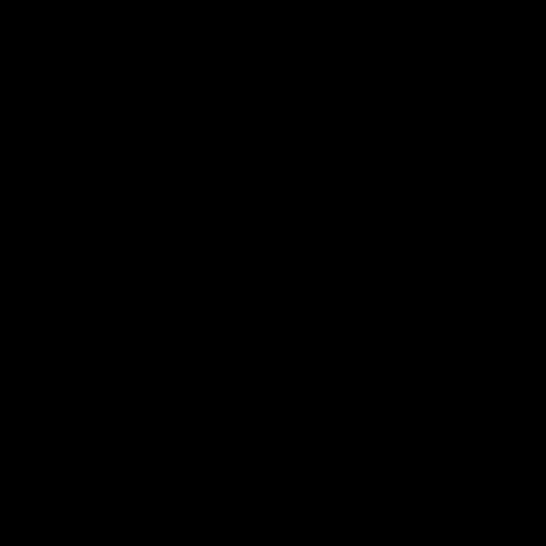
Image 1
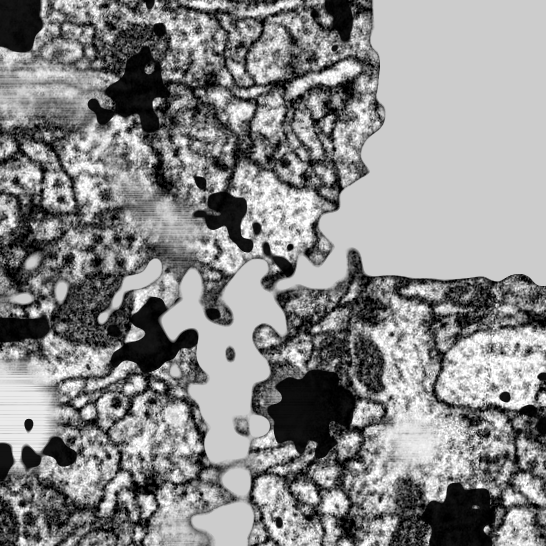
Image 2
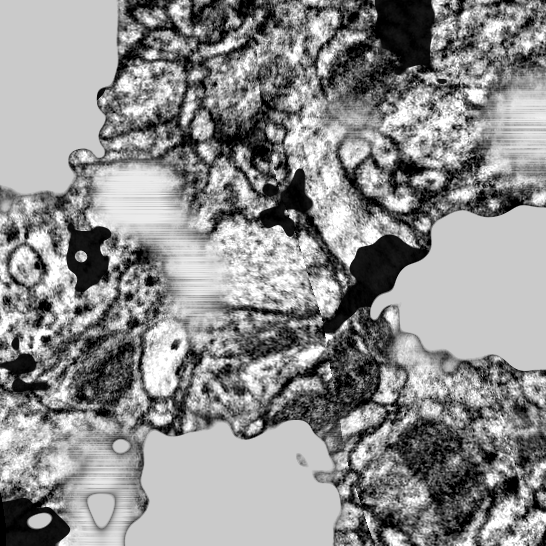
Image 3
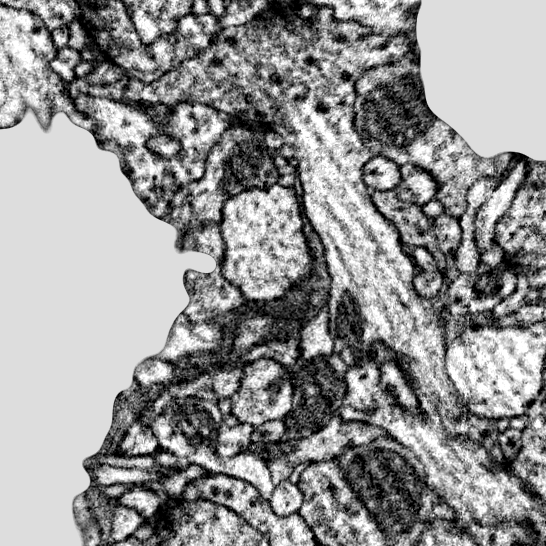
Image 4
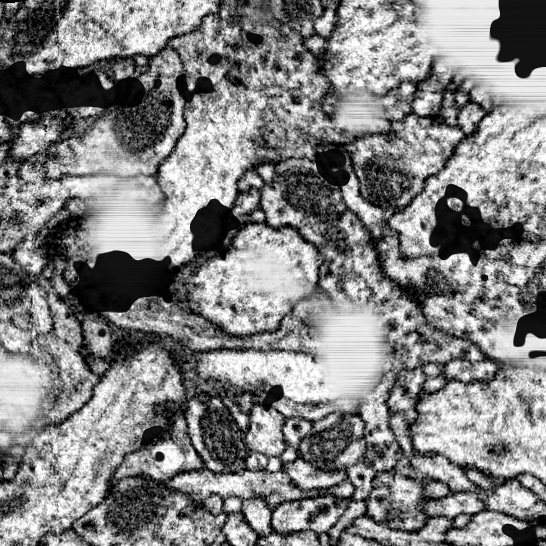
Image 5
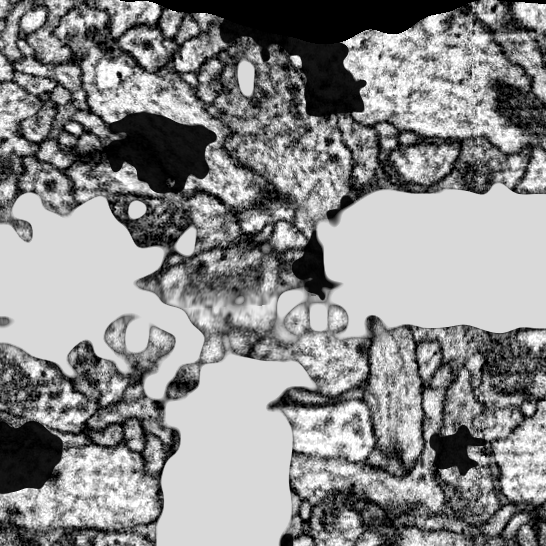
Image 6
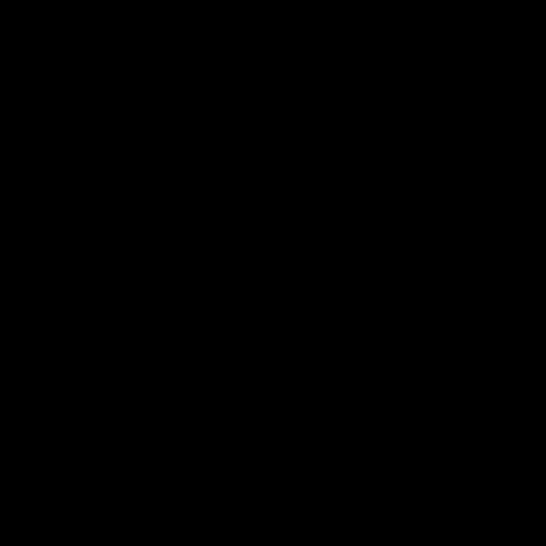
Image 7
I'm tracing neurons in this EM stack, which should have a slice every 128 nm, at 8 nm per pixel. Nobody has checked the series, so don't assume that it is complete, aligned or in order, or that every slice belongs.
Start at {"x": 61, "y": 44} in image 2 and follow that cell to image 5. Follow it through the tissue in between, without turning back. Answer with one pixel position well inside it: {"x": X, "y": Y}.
{"x": 469, "y": 116}

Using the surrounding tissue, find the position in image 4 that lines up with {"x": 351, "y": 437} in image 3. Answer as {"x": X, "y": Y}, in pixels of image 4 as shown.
{"x": 311, "y": 453}

